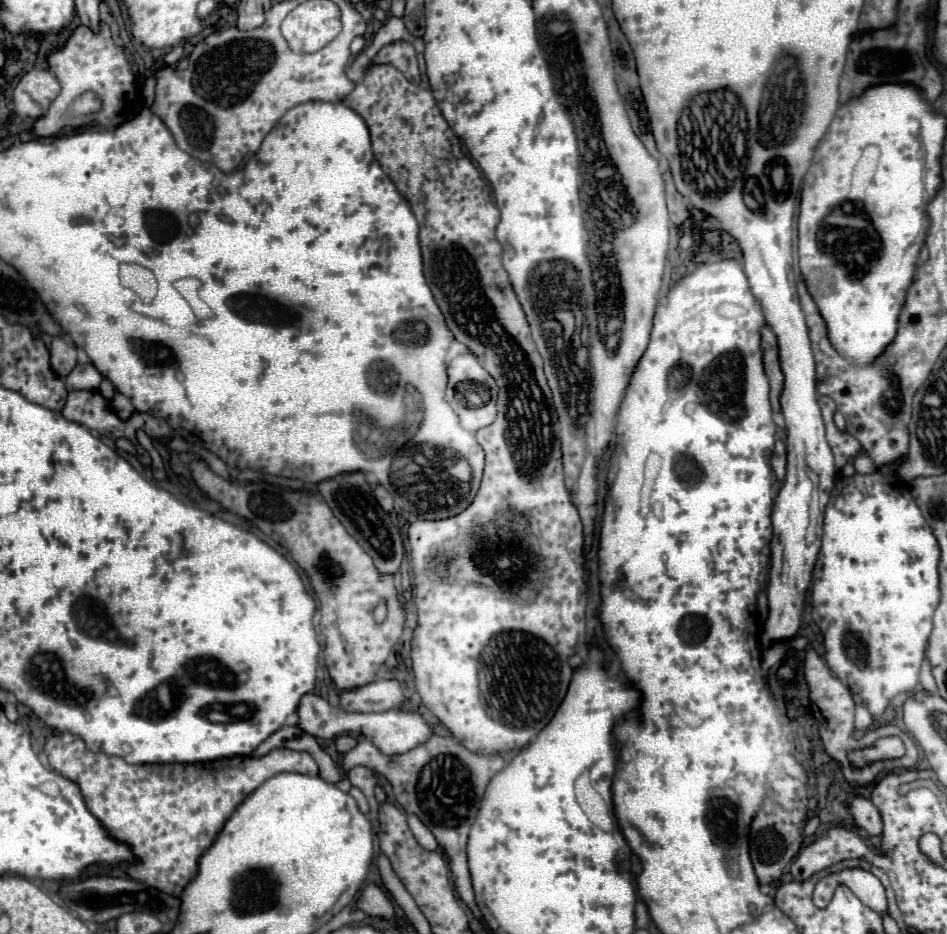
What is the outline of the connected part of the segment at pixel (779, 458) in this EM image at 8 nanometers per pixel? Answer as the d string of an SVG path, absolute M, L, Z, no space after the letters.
M778 439L776 441L776 447L774 447L774 453L772 453L772 469L774 469L774 475L782 481L784 479L784 473L786 473L786 447L784 443Z

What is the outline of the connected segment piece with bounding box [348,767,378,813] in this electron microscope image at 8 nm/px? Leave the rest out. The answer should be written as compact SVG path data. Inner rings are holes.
M354 767L354 769L350 769L348 779L354 787L358 787L366 795L366 799L370 803L370 813L374 813L378 809L378 803L374 799L374 787L376 787L374 771L368 769L368 767Z

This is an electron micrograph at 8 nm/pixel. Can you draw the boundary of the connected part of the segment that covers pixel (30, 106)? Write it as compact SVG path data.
M32 69L20 79L14 89L16 113L22 119L38 119L48 111L58 93L60 83L54 73L44 69Z

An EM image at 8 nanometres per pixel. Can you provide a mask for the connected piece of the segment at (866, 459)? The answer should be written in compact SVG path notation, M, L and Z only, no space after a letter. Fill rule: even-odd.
M864 449L854 457L854 467L858 473L874 473L876 471L874 461L870 459L870 455Z

